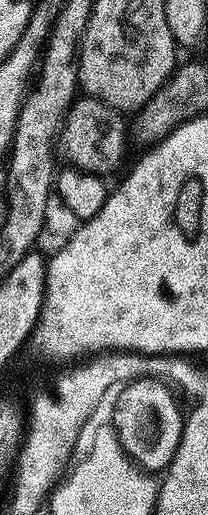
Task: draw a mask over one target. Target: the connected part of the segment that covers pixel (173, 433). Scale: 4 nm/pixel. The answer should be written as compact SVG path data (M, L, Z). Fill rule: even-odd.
M141 378L134 382L137 383L126 385L118 395L121 408L119 416L113 416L115 430L123 450L132 462L148 473L161 474L170 469L180 450L186 417L166 383L155 378Z

